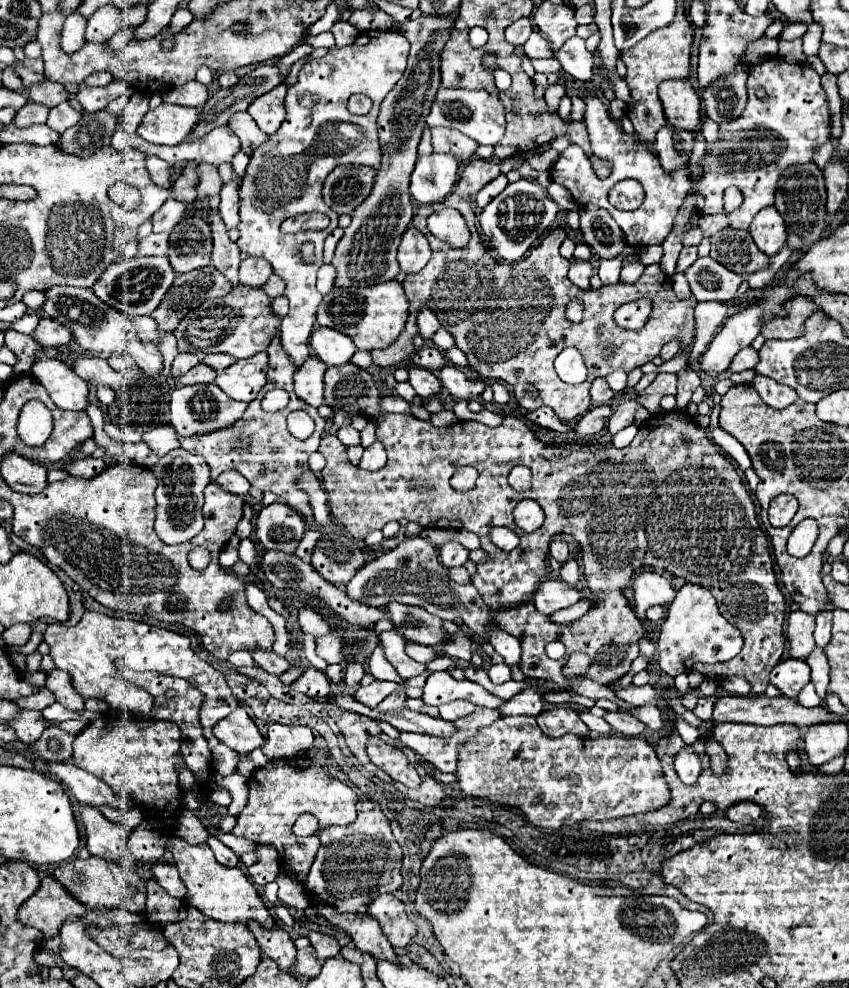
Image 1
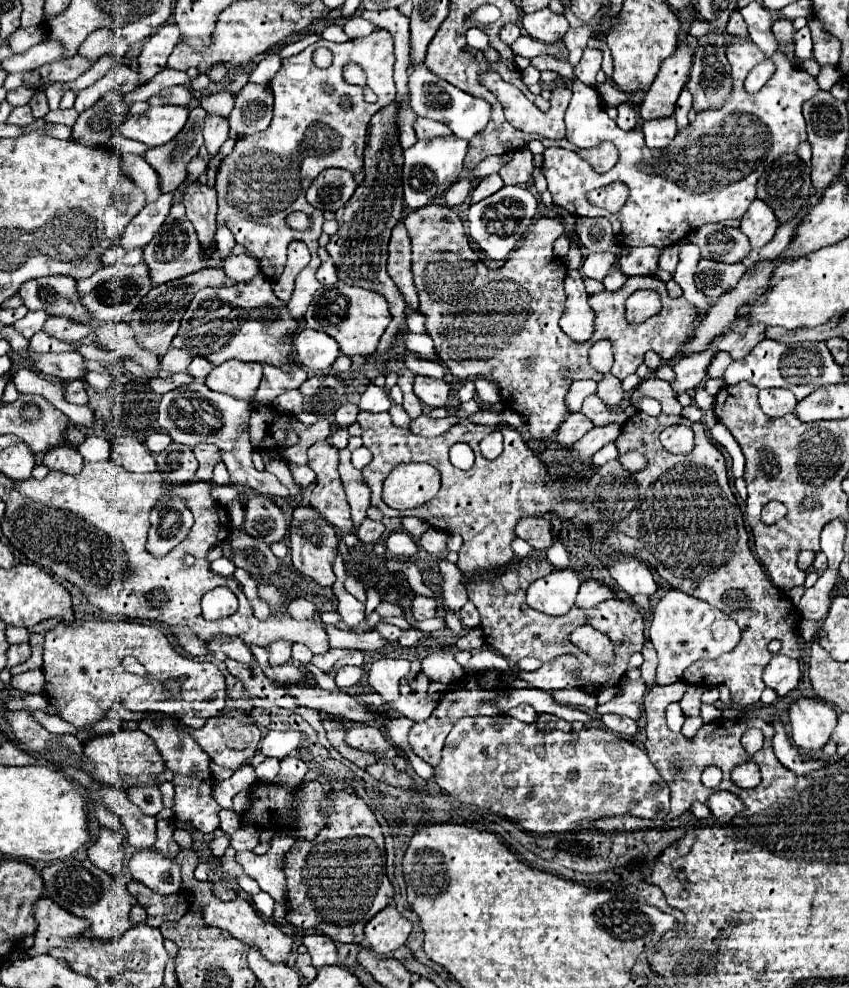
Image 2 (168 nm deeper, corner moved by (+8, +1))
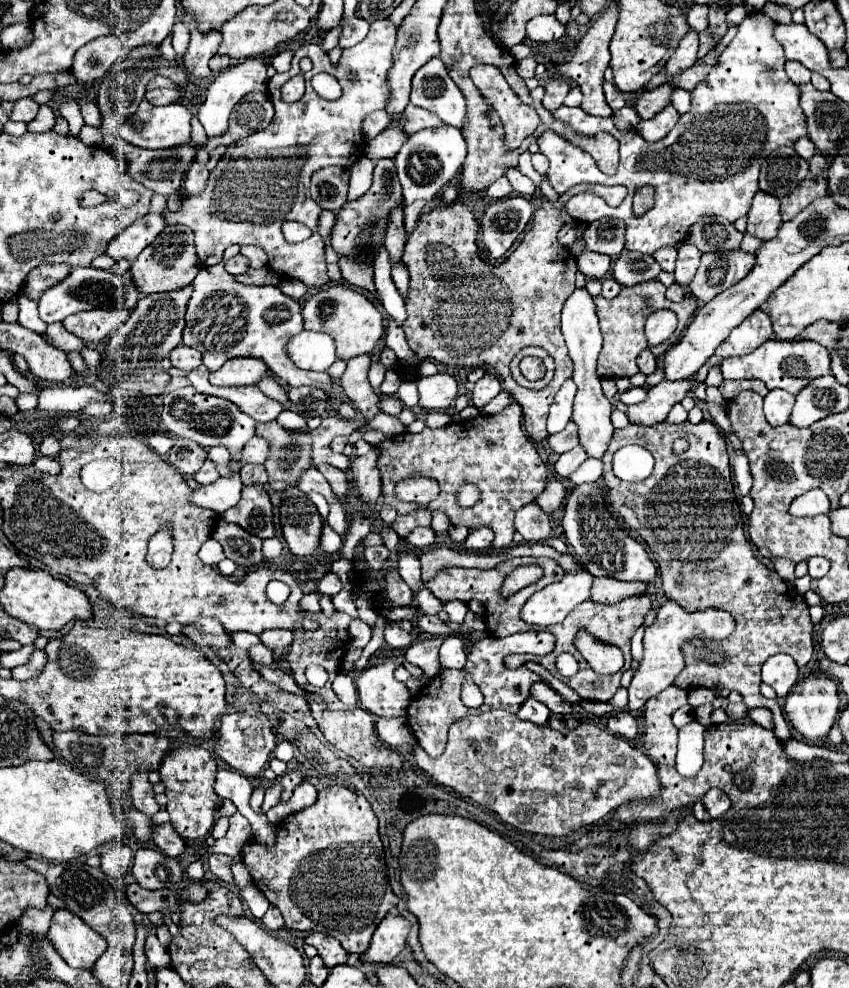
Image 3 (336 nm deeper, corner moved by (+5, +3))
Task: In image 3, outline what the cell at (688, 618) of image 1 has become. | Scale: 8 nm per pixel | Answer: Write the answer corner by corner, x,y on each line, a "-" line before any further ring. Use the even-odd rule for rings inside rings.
666,601
658,609
654,625
644,633
644,659
640,661
640,669
634,673
632,683
628,687
628,709
636,711
644,706
644,703
670,687
684,669
684,655
682,647
690,639
706,639
706,641
724,641
728,639
736,629
736,621
728,611
722,609
704,609
704,611
686,611
676,601

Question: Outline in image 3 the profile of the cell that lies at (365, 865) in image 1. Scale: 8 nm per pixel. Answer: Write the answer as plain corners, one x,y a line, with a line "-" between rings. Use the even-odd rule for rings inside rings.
342,785
322,789
312,807
282,819
278,823
276,845
272,849
266,849
250,839
242,847
242,859
250,869
254,885
274,907
280,909
288,929
328,933
338,939
348,953
364,953
370,945
376,925
398,903
398,897
392,893
386,875
384,847
378,835
378,819
364,795
358,795

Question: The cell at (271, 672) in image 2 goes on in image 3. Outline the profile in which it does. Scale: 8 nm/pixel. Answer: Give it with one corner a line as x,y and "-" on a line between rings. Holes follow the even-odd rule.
256,645
256,647
248,649
248,653
250,653
252,661
258,663
258,665
268,665
268,667
274,667
276,665
272,651
268,647
264,647
264,645

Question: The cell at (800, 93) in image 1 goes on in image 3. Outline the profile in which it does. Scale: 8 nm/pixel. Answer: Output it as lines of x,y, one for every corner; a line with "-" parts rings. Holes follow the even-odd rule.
764,13
760,15
748,15
736,33
736,37
728,43
724,53
720,55
718,67
712,69
712,73
692,91
692,109
680,117
676,127
658,143
648,143
638,131
618,131
612,123
610,117
594,117
588,115
582,107
560,107
552,115
568,125
576,133
582,133
586,137
598,133
598,129
608,131
614,135
620,143
620,167
616,175
604,175
592,155
583,151
579,147
572,147
564,137
558,137
552,131
544,131
538,139
540,151
550,159
550,169
548,169
548,179
550,185
558,195
566,193
570,187
576,183
600,183
600,185
624,185
628,189
626,203
620,207
608,207
602,199
592,199
588,193
574,195
568,203
566,209
568,213
578,219
578,221
596,221
602,215
618,217
626,223
626,249
640,251
644,255
652,255
654,251
668,247
668,245
678,245
680,241
686,239
688,229
702,217
726,217
728,221
736,221
738,217
744,217
752,205
754,195
758,193
758,173
760,173
760,163
758,159
766,157
768,153
776,151
778,147
784,145
794,145
800,137
807,135
806,117
800,107
800,87
786,75
784,71
784,49
776,39
772,39
772,19
-
650,185
654,189
654,207
648,209
644,215
634,215
632,211
632,197
640,187

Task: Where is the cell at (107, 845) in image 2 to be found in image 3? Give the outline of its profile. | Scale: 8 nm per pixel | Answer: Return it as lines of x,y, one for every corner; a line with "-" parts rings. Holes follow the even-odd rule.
116,843
100,855
100,869
114,879
124,879
128,867
130,867
130,859
132,859
130,847

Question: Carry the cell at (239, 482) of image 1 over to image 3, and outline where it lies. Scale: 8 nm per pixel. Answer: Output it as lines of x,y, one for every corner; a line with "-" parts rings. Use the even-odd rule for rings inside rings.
212,447
212,449
208,449
208,457
216,465
228,465
230,463
230,453
228,453
226,447

